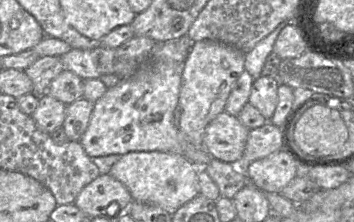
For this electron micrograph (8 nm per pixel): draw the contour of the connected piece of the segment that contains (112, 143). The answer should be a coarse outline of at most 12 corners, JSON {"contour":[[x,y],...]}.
{"contour":[[187,34],[94,103],[90,158],[135,151],[211,157],[174,124]]}

